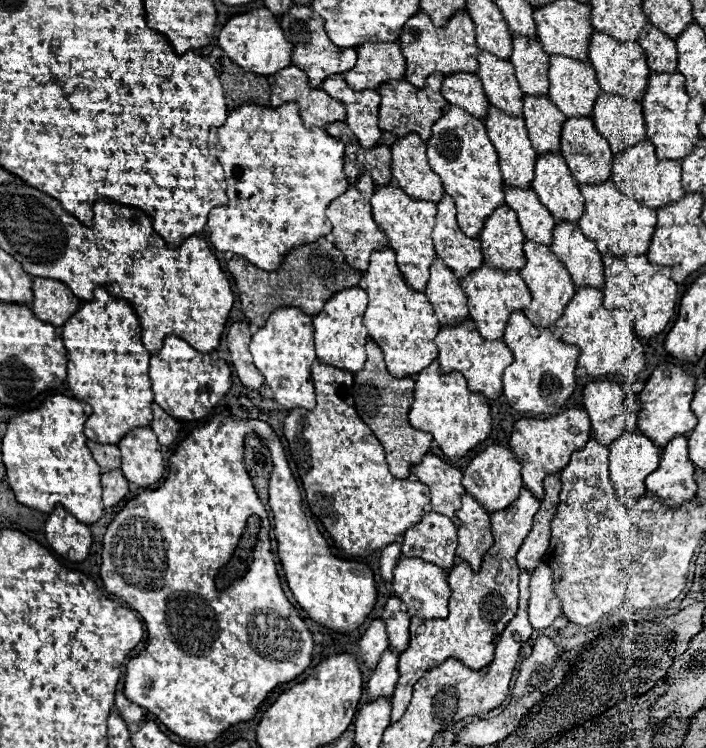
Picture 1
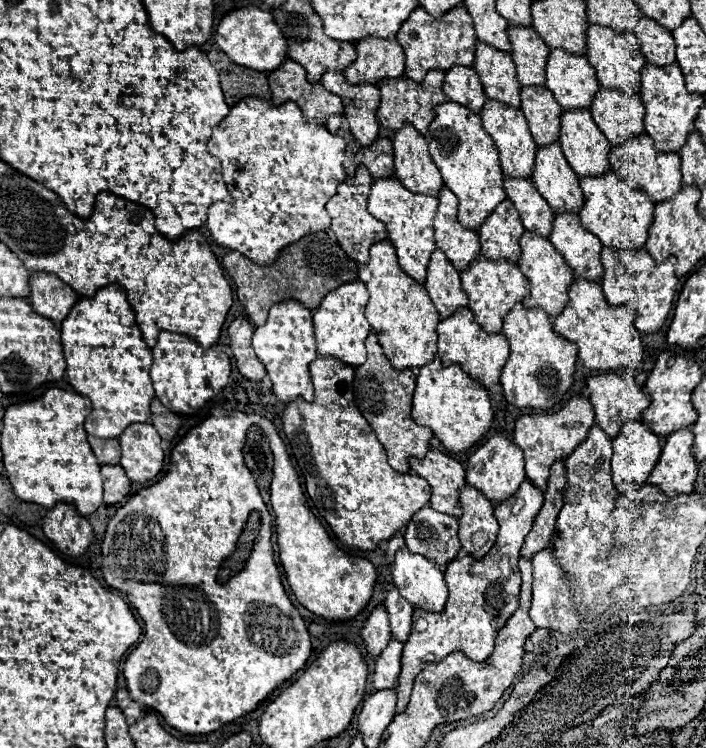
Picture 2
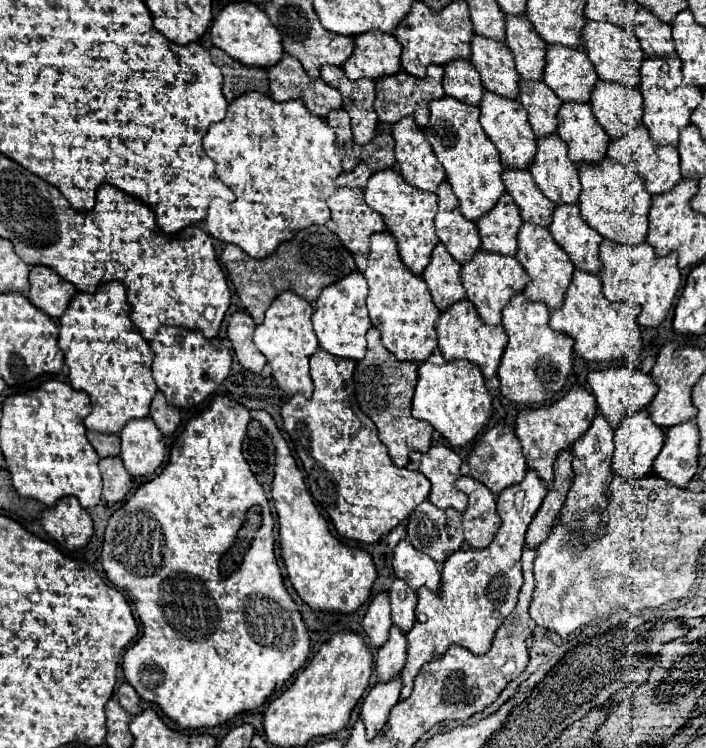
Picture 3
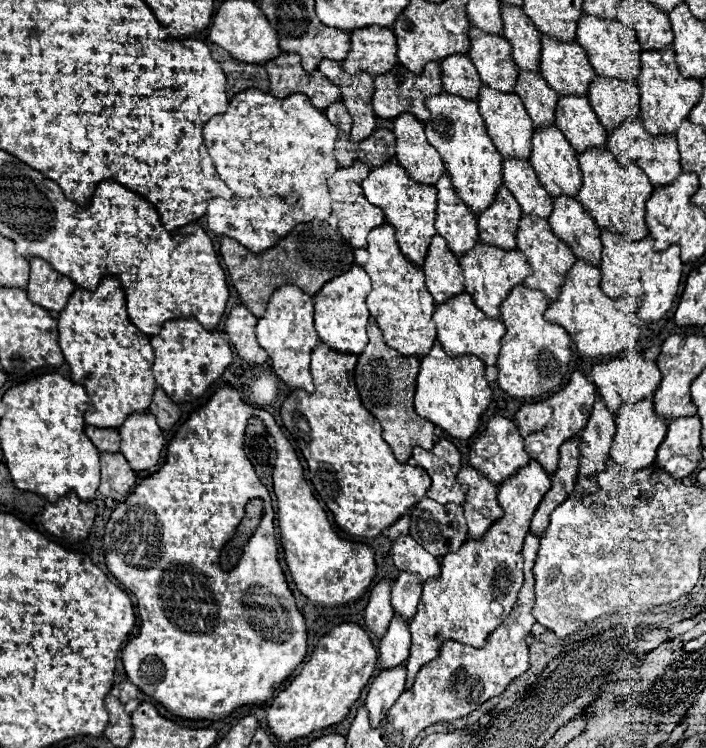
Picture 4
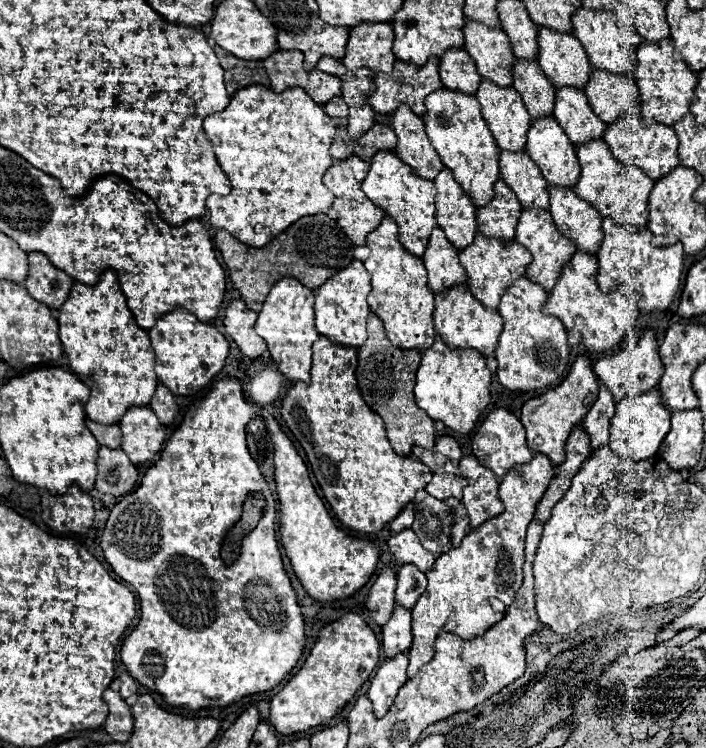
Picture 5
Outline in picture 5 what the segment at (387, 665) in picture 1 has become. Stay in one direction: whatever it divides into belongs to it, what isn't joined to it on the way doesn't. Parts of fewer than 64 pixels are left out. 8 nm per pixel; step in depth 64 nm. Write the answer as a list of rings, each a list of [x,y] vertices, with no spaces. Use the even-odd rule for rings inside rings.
[[[396,606],[392,618],[382,628],[382,650],[384,650],[384,658],[390,660],[390,658],[398,656],[398,652],[408,652],[410,650],[410,644],[412,644],[410,624],[412,624],[410,610],[406,610],[402,606]]]

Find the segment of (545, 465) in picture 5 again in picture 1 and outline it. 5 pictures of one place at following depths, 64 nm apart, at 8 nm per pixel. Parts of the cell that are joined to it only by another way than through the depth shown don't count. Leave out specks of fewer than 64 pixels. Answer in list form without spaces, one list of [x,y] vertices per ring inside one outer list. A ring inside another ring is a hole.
[[[522,488],[520,496],[504,510],[492,514],[492,536],[494,544],[490,550],[484,554],[482,566],[478,574],[472,574],[468,564],[458,564],[452,568],[448,576],[448,584],[452,588],[450,596],[450,614],[446,620],[420,620],[414,618],[410,624],[410,644],[408,648],[400,654],[398,660],[398,670],[400,678],[396,684],[396,690],[392,694],[392,714],[390,722],[394,724],[402,714],[406,712],[410,700],[412,700],[412,690],[414,684],[422,678],[424,672],[430,668],[436,668],[442,664],[446,658],[456,658],[462,660],[468,668],[482,670],[490,660],[494,660],[494,648],[498,644],[498,636],[502,634],[504,626],[514,618],[516,608],[518,608],[518,576],[520,568],[516,564],[516,552],[528,532],[532,530],[532,516],[538,512],[540,500],[536,500],[526,488]]]

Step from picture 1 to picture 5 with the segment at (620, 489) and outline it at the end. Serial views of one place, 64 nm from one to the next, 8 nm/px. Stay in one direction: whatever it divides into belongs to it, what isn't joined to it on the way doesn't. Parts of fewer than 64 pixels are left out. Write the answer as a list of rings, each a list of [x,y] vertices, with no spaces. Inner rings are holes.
[[[654,388],[646,394],[624,398],[616,406],[616,414],[610,420],[610,444],[608,446],[620,460],[630,460],[630,462],[646,460],[658,452],[668,430],[670,430],[670,410],[662,406],[660,392],[658,388]]]

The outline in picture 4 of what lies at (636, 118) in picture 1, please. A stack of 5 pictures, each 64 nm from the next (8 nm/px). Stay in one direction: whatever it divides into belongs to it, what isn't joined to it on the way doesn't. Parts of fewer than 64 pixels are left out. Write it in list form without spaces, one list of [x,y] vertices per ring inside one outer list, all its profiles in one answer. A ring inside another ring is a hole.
[[[596,76],[590,84],[588,100],[600,124],[608,132],[620,128],[626,120],[634,120],[640,114],[640,90],[634,82]]]

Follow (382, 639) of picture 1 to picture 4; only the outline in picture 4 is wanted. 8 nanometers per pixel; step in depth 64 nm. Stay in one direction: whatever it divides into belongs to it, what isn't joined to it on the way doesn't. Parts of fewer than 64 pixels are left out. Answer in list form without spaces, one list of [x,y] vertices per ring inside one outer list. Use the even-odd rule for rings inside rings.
[[[380,580],[368,600],[368,606],[364,610],[364,620],[366,620],[366,628],[374,634],[374,638],[382,640],[382,636],[386,634],[386,628],[390,624],[390,620],[394,618],[394,610],[390,604],[390,588],[392,582],[388,580]]]

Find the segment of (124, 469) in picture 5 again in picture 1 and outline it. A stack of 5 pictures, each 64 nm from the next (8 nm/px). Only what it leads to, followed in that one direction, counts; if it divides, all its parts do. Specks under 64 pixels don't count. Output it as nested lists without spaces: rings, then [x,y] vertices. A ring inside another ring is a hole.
[[[120,470],[102,474],[102,488],[104,488],[104,506],[106,508],[114,508],[128,494],[128,482]]]

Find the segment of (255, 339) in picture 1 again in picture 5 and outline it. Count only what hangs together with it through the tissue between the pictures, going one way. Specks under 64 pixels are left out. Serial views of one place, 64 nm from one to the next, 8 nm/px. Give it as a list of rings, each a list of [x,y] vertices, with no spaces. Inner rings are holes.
[[[284,278],[276,282],[262,306],[262,312],[256,320],[256,332],[268,346],[272,360],[278,366],[278,372],[284,374],[292,384],[304,382],[310,384],[310,360],[312,344],[318,340],[314,328],[314,292],[304,288],[294,278]]]

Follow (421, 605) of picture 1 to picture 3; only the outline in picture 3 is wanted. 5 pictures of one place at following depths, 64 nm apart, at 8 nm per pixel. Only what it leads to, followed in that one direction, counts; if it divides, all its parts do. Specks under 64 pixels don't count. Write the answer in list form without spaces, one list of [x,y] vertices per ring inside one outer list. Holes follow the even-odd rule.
[[[402,540],[394,550],[392,562],[394,574],[400,580],[408,582],[408,588],[418,592],[418,588],[426,586],[432,592],[440,592],[440,564],[434,562],[424,552],[412,548],[410,542]]]

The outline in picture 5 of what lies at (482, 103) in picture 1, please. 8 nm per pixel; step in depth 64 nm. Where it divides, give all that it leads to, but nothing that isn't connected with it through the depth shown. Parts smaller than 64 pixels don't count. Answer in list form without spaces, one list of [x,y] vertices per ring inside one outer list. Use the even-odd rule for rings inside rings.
[[[450,50],[440,58],[440,78],[444,88],[462,94],[476,94],[482,82],[474,60],[464,50]]]

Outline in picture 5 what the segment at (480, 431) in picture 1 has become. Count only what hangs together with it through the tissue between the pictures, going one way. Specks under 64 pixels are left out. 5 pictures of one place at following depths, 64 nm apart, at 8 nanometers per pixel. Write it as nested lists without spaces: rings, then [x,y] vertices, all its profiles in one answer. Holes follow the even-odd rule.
[[[436,336],[432,348],[422,354],[422,362],[416,378],[416,404],[432,418],[440,420],[456,434],[470,434],[484,408],[490,404],[490,380],[486,360],[476,350],[450,350],[440,336]]]

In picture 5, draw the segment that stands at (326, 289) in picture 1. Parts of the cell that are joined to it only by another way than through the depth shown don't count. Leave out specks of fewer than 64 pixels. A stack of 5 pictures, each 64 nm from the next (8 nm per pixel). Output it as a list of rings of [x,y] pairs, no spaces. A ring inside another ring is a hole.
[[[306,216],[298,222],[294,222],[286,232],[276,236],[268,246],[264,248],[248,248],[246,244],[240,244],[234,236],[220,230],[216,234],[218,250],[224,258],[224,264],[230,272],[230,280],[234,288],[240,292],[246,306],[254,312],[262,310],[262,302],[266,300],[270,288],[274,282],[282,278],[296,278],[306,288],[316,290],[320,284],[324,284],[330,276],[338,274],[350,260],[354,260],[354,244],[342,228],[338,228],[328,216]]]

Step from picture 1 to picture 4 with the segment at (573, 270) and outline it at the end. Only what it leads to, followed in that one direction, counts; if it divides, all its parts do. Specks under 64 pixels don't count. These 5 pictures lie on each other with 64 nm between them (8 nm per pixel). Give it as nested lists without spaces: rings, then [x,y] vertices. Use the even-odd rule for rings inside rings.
[[[564,196],[554,198],[554,210],[548,220],[552,232],[570,246],[576,260],[584,260],[592,266],[600,264],[600,230],[578,200]]]

